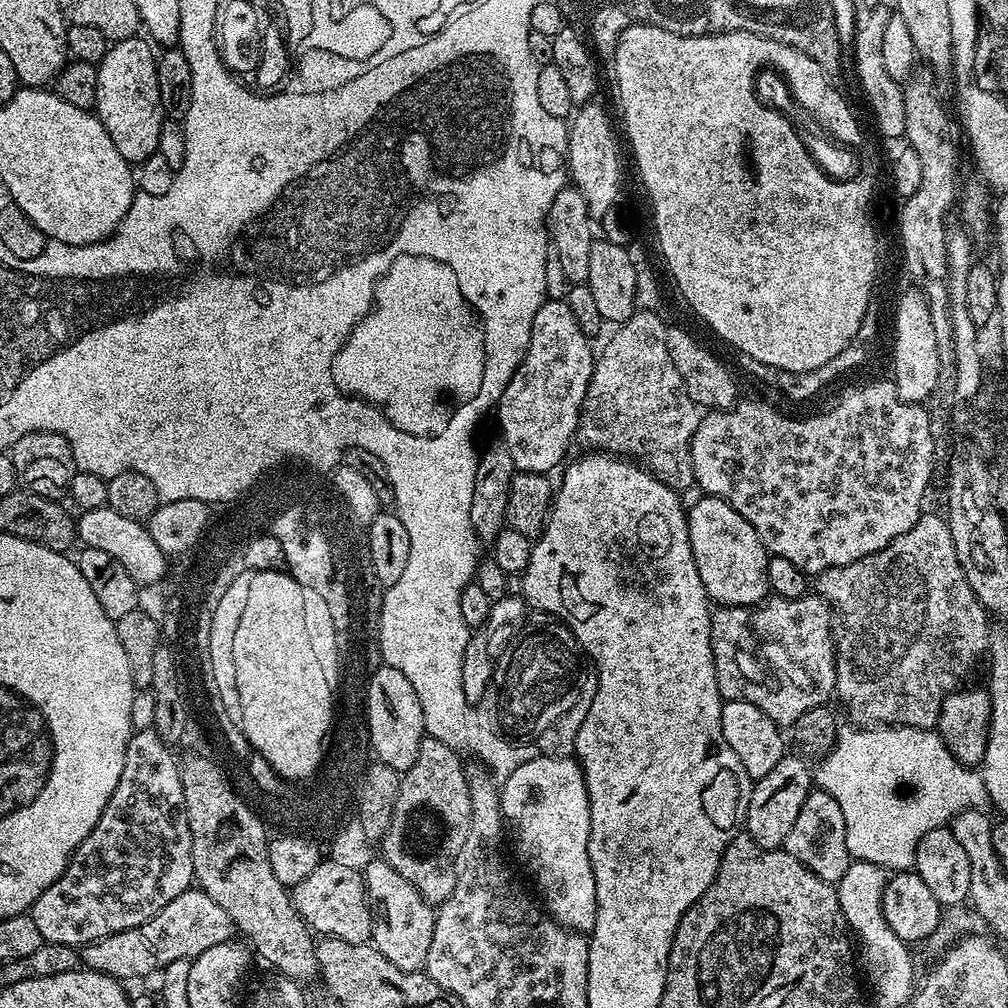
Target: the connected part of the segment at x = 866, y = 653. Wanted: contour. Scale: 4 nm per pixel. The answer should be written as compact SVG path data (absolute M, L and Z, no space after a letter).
M928 514L921 515L920 520L913 528L906 534L902 534L898 538L894 538L894 542L890 542L882 550L878 550L874 554L866 554L866 558L858 558L858 562L850 562L846 566L838 566L837 568L827 568L825 572L819 573L814 580L814 588L819 595L824 597L824 600L832 610L832 619L834 621L832 626L832 642L836 649L836 691L835 695L840 696L840 700L844 703L844 708L853 716L853 721L859 722L864 726L895 726L901 724L902 726L910 726L911 728L931 728L935 729L940 722L940 707L946 697L951 692L957 691L965 683L964 680L972 671L976 668L976 663L981 659L985 659L988 651L988 630L990 627L990 616L986 609L978 602L978 598L974 594L974 590L970 586L970 582L966 578L966 574L962 570L962 566L959 564L958 556L955 554L954 540L951 538L951 530L948 528L948 521L943 515L940 516L928 516Z

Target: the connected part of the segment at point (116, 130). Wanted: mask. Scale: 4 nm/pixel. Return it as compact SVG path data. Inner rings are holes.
M134 35L129 40L115 41L96 65L98 90L94 115L106 126L106 134L110 134L118 154L133 166L156 153L158 134L166 119L158 94L156 57L153 45Z

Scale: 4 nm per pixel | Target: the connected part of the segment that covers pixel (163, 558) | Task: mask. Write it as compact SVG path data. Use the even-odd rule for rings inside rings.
M105 506L80 512L76 520L76 534L83 547L106 550L106 554L118 558L118 562L126 566L130 578L141 586L158 583L169 570L167 555L158 550L158 542L150 538L147 527L141 521L126 518L126 514L118 514L118 510L113 508Z

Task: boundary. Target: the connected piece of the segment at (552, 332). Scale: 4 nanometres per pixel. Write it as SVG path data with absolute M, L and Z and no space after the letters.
M545 300L534 314L524 361L494 409L494 416L500 419L499 439L510 450L517 472L552 474L565 463L564 455L578 436L580 407L586 398L593 363L593 341L578 326L566 300Z

